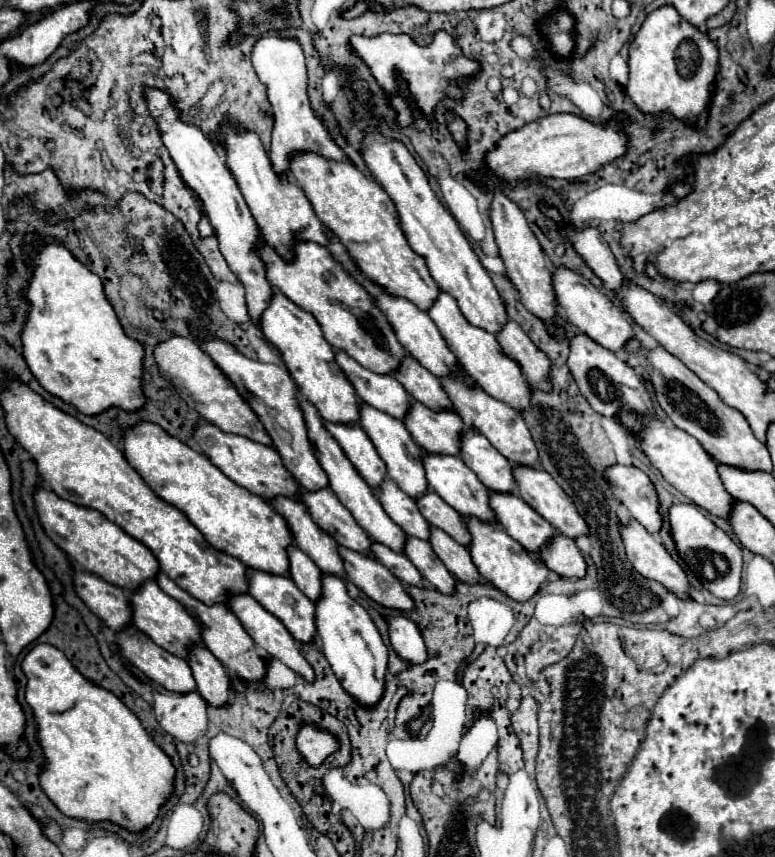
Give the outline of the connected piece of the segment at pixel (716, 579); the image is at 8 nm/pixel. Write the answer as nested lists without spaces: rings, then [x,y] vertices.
[[[674,503],[668,509],[668,521],[670,521],[670,535],[676,543],[678,555],[690,567],[690,571],[700,579],[704,589],[708,589],[712,595],[724,601],[732,601],[740,593],[740,583],[742,583],[740,547],[720,527],[716,527],[694,503]]]

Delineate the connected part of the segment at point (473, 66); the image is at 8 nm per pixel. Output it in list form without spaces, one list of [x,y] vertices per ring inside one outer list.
[[[438,31],[434,35],[434,41],[430,47],[420,47],[408,35],[390,35],[390,33],[382,33],[378,37],[352,37],[350,43],[352,43],[354,53],[366,61],[366,65],[372,69],[372,75],[376,77],[376,81],[390,95],[390,103],[396,107],[398,123],[402,127],[410,125],[414,121],[414,117],[410,113],[408,101],[402,95],[398,95],[398,79],[394,75],[396,71],[402,71],[404,79],[408,81],[410,95],[416,99],[416,105],[422,109],[422,113],[426,117],[432,115],[432,111],[440,99],[444,99],[444,97],[460,99],[462,89],[456,83],[456,81],[460,81],[460,77],[470,77],[480,71],[480,65],[472,59],[466,59],[462,55],[460,47],[454,43],[454,39],[446,31]]]

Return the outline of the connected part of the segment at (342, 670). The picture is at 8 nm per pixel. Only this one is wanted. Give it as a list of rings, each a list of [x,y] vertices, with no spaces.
[[[322,573],[322,595],[316,601],[316,631],[322,639],[322,651],[342,683],[342,687],[364,707],[372,707],[384,693],[384,675],[388,665],[388,649],[372,623],[370,615],[346,593],[344,579]]]

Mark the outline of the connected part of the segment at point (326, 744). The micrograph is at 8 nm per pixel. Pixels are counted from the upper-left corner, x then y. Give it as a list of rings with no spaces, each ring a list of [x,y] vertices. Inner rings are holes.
[[[312,725],[300,727],[296,743],[298,743],[298,751],[312,767],[318,767],[330,753],[338,749],[338,741],[332,733]]]

